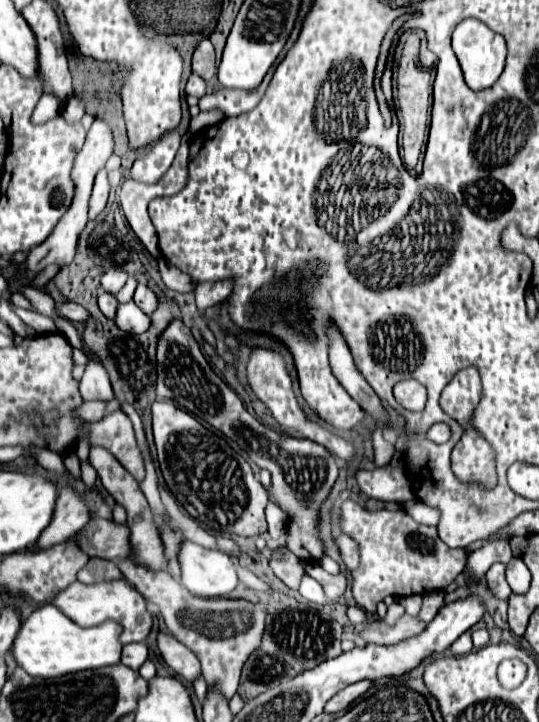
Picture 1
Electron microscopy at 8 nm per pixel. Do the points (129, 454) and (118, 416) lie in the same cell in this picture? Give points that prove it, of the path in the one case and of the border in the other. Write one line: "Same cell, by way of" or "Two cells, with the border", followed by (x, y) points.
Same cell, by way of (124, 437)

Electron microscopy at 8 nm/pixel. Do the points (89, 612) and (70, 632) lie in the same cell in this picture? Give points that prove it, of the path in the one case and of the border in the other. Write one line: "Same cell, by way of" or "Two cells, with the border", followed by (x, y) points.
Two cells, with the border (53, 603), (65, 613), (65, 616), (68, 616), (73, 622), (84, 627), (98, 626), (104, 624), (107, 620), (118, 622), (124, 628), (120, 638)

